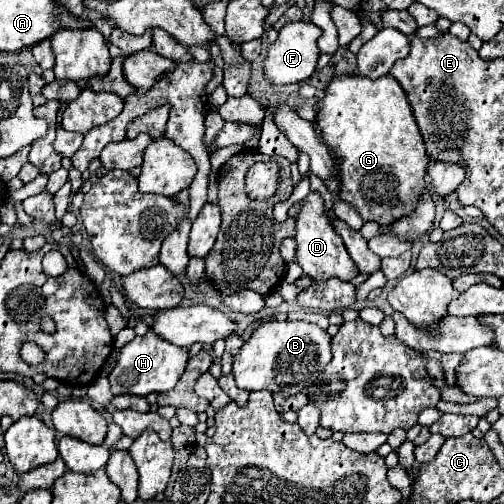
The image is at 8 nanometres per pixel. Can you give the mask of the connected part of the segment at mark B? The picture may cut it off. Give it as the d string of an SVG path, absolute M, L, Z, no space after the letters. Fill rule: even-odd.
M265 320L233 358L233 376L243 390L271 390L297 394L315 384L325 364L331 360L331 336L309 322Z

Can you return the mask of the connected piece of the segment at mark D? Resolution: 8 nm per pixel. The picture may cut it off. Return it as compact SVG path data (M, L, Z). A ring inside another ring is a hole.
M309 192L301 202L301 210L295 216L295 242L297 242L297 262L311 280L327 280L331 276L339 280L351 280L357 276L357 266L353 264L341 236L335 232L331 220L325 214L323 198L319 192Z

